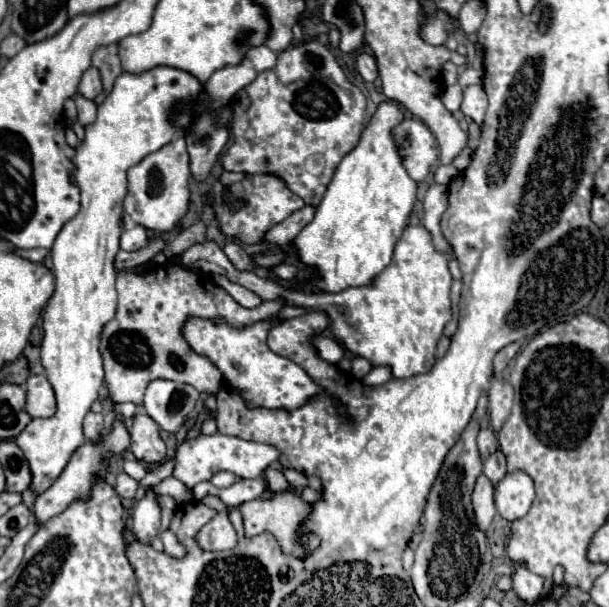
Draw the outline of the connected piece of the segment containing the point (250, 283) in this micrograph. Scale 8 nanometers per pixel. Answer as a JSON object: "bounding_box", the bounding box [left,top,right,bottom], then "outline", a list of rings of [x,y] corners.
{"bounding_box":[181,225,451,379],"outline":[[[407,225],[395,245],[393,261],[375,277],[371,285],[349,287],[341,293],[307,293],[287,291],[285,287],[261,279],[251,271],[239,271],[225,257],[215,241],[203,241],[191,245],[181,255],[181,265],[201,273],[219,273],[239,283],[261,299],[285,297],[287,305],[303,305],[307,309],[325,311],[331,319],[333,335],[345,345],[347,351],[365,357],[371,365],[391,365],[393,377],[407,379],[419,373],[427,373],[435,363],[435,345],[443,335],[443,327],[451,319],[451,273],[447,257],[433,247],[431,233],[423,225]]]}

